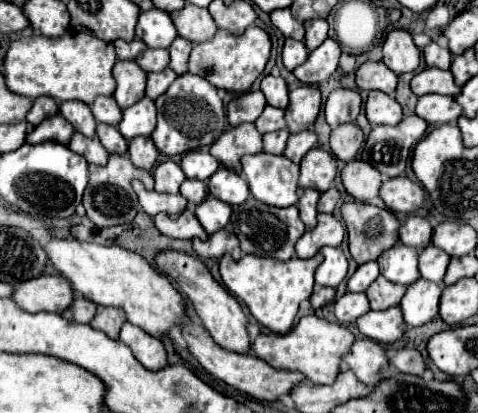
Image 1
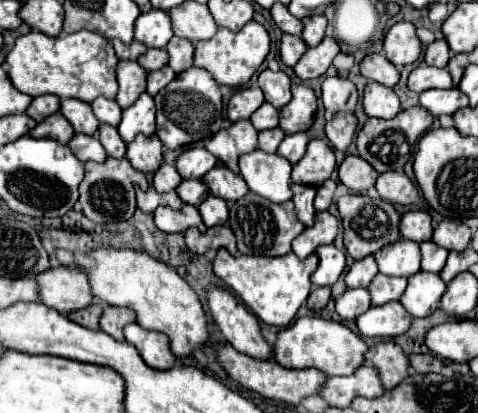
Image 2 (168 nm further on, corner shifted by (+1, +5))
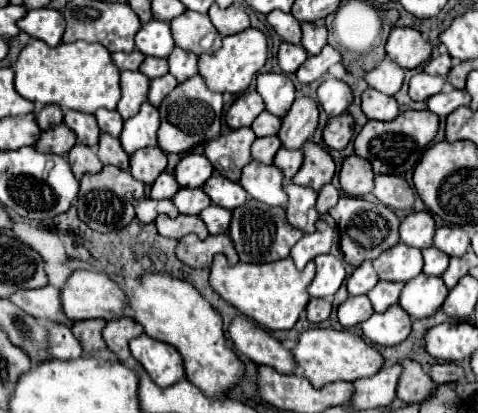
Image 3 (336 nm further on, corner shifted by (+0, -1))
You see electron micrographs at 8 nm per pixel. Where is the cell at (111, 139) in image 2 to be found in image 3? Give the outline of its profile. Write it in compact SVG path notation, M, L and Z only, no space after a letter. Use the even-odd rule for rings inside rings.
M101 134L97 144L97 156L103 164L113 164L123 170L129 170L129 154L121 148L119 138L113 138L111 134Z

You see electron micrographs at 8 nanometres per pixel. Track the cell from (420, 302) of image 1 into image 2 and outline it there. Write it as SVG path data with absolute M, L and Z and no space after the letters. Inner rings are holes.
M416 272L414 276L408 278L408 288L400 298L400 302L412 316L424 318L438 308L444 292L446 292L446 284L438 274Z

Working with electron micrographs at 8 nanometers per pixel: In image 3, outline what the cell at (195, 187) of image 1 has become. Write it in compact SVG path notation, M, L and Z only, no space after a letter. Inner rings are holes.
M181 188L173 196L173 204L181 214L201 214L201 210L205 210L211 204L211 200L203 192L203 188L189 188L189 190Z

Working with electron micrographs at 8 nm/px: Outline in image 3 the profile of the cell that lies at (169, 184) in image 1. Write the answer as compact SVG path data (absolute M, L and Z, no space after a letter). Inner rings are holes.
M163 172L163 174L159 174L159 178L153 182L149 196L151 196L153 200L165 200L165 198L173 198L177 190L179 190L179 184L177 184L175 176L169 174L169 172Z

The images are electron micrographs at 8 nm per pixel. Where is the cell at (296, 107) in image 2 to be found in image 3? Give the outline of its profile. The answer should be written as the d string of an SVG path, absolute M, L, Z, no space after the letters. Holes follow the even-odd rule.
M295 98L289 112L283 116L283 124L279 130L279 140L289 150L299 150L317 128L317 102L311 98Z

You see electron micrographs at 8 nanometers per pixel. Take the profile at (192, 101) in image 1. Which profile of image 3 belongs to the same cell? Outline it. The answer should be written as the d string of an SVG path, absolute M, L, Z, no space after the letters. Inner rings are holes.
M197 74L189 78L183 84L177 84L177 88L161 102L159 114L161 114L161 128L159 128L159 148L167 154L185 154L193 150L197 144L205 144L211 138L219 136L221 126L221 112L223 112L223 98L217 92L211 92L205 86L205 80Z

